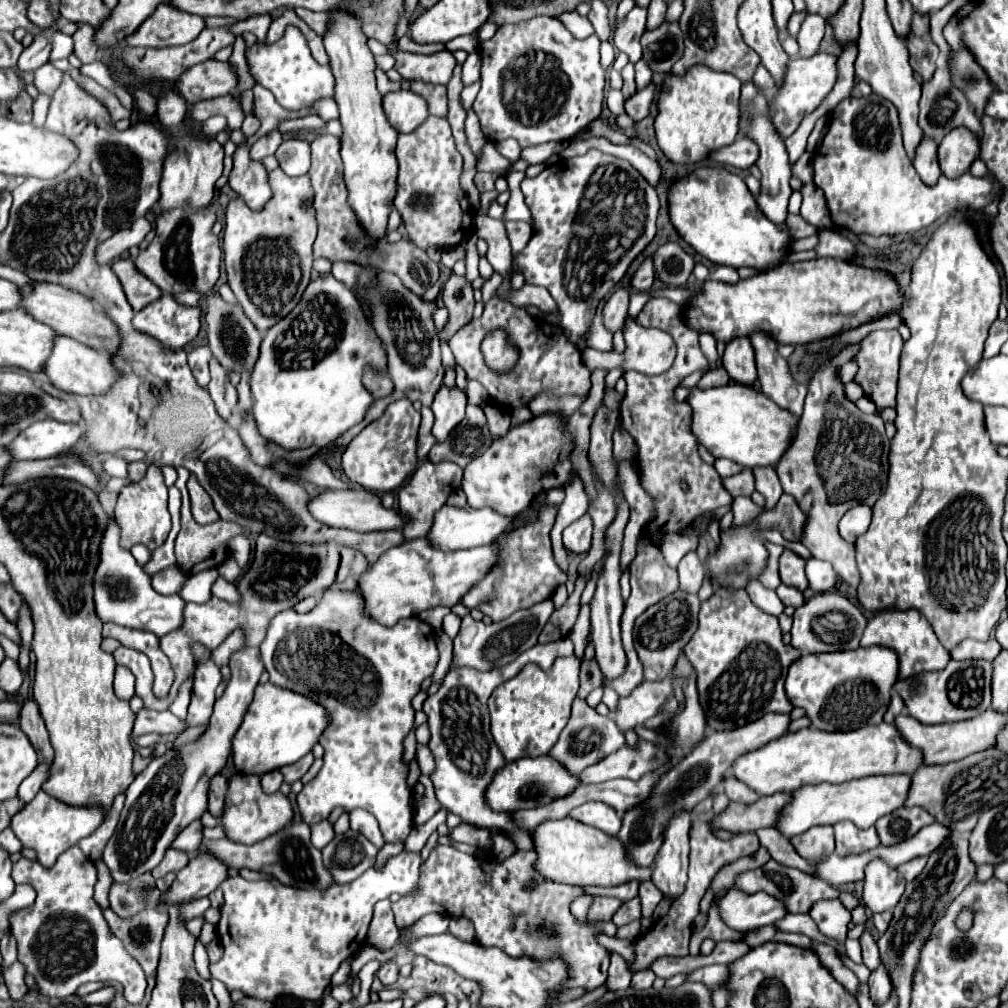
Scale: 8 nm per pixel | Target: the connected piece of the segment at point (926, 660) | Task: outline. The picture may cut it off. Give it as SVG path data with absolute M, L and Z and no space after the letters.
M894 608L894 610L876 612L868 620L860 646L876 646L876 644L896 650L898 662L900 662L900 678L908 678L908 676L924 672L924 670L942 670L950 660L948 650L944 650L944 646L938 642L936 634L934 634L932 626L928 624L928 620L924 618L924 614L920 614L914 608L912 610Z

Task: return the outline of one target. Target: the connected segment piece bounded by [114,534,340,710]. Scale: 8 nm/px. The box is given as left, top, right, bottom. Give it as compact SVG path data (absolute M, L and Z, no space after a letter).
M260 534L256 538L254 556L248 568L238 578L238 592L242 600L238 604L230 604L230 602L212 598L208 600L208 604L186 604L182 630L170 632L162 638L162 652L168 656L172 670L174 670L174 684L166 698L156 698L152 692L154 678L152 678L148 660L140 660L136 654L130 654L126 646L120 646L114 652L116 664L126 666L136 676L136 694L144 700L144 708L168 710L168 706L172 704L178 692L178 686L196 668L196 662L188 648L192 640L204 642L212 650L218 644L222 644L230 636L230 632L242 630L246 634L246 646L258 646L266 636L266 628L270 620L278 612L292 608L294 604L298 604L300 600L308 596L320 596L334 582L338 566L340 566L338 544L288 544L288 542L280 542L276 538Z

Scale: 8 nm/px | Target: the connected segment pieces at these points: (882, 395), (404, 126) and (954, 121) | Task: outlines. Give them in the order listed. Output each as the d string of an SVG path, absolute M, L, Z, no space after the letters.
M876 330L862 340L862 348L856 354L860 370L854 380L864 388L866 396L872 398L878 412L882 408L896 406L896 384L898 384L898 364L900 364L902 346L904 346L904 340L896 330Z
M398 90L384 96L384 112L398 132L414 132L430 116L426 98L412 90Z
M940 64L938 70L934 72L934 78L926 84L922 84L922 98L920 98L920 114L918 114L918 124L924 130L926 136L932 136L932 140L942 140L950 130L958 126L970 128L974 134L982 136L982 124L974 114L974 108L968 104L964 94L952 86L950 82L950 72L948 66Z

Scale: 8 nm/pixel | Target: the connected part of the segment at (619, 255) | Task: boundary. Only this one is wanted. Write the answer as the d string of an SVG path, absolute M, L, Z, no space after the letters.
M590 150L584 156L558 160L556 164L546 166L540 176L522 180L522 192L532 212L534 232L526 248L514 256L512 272L522 272L526 284L544 286L550 292L560 308L560 326L566 340L578 350L586 350L586 334L598 304L624 278L628 266L656 234L658 194L626 160L600 150Z

